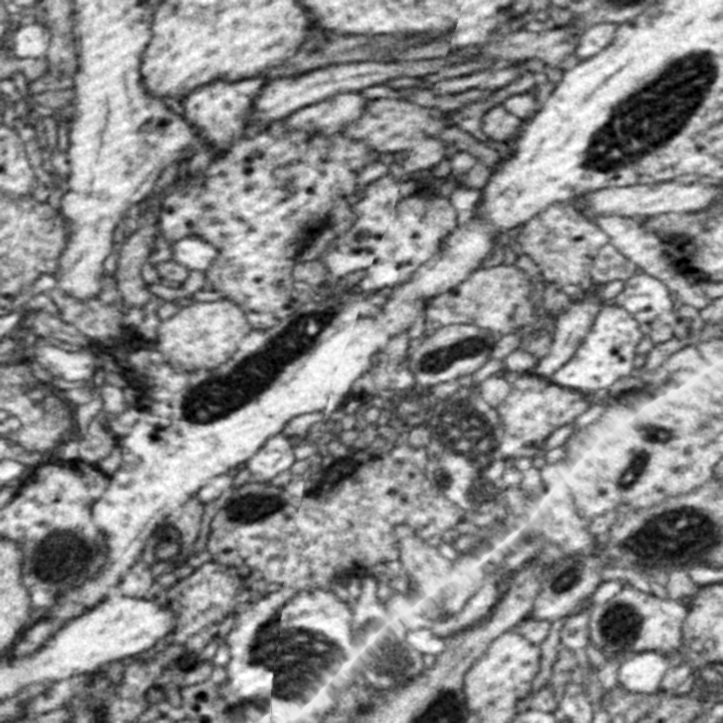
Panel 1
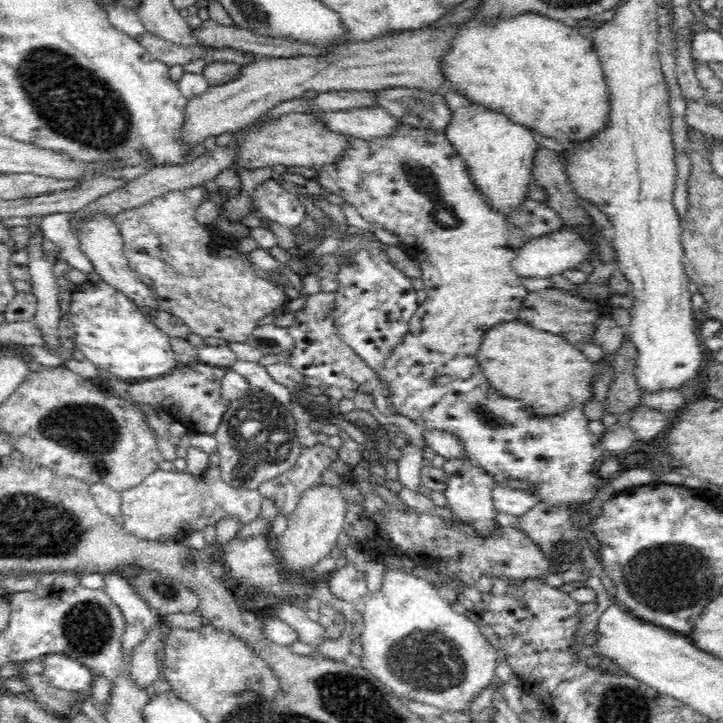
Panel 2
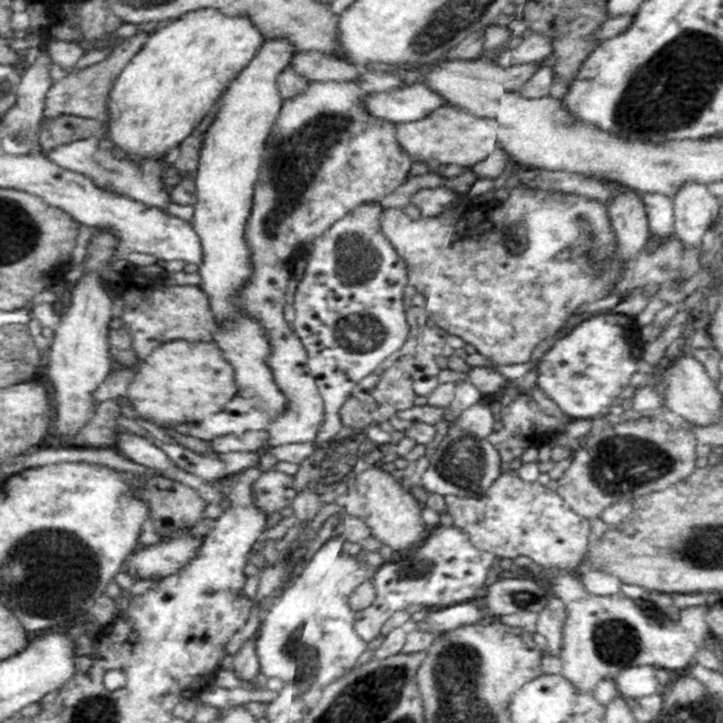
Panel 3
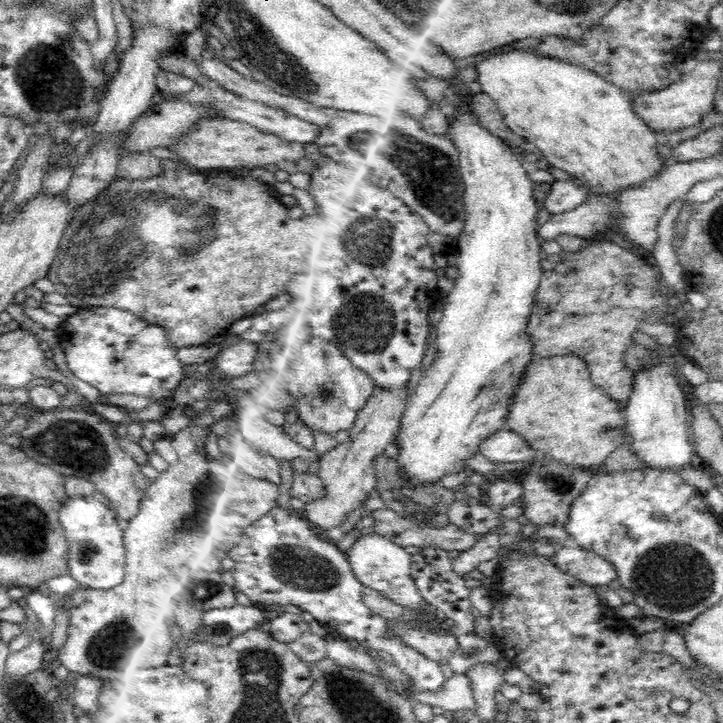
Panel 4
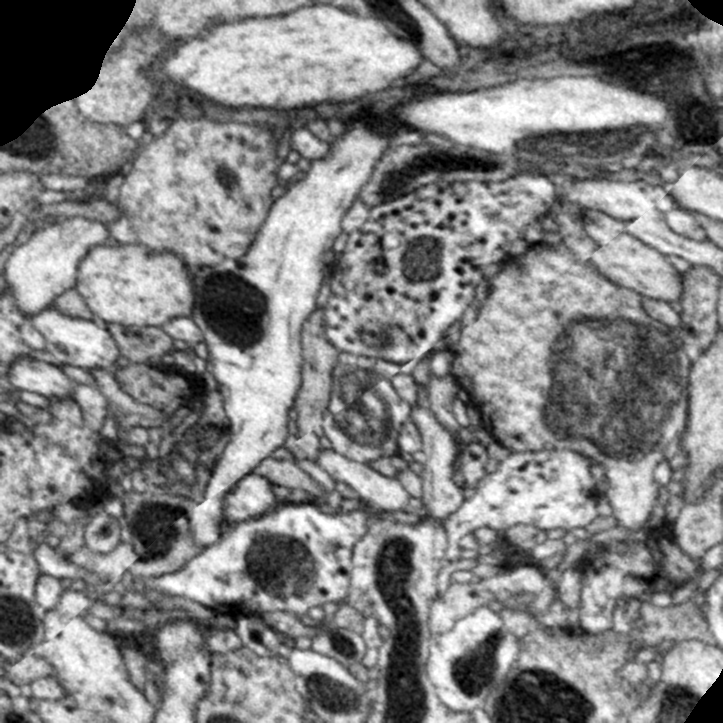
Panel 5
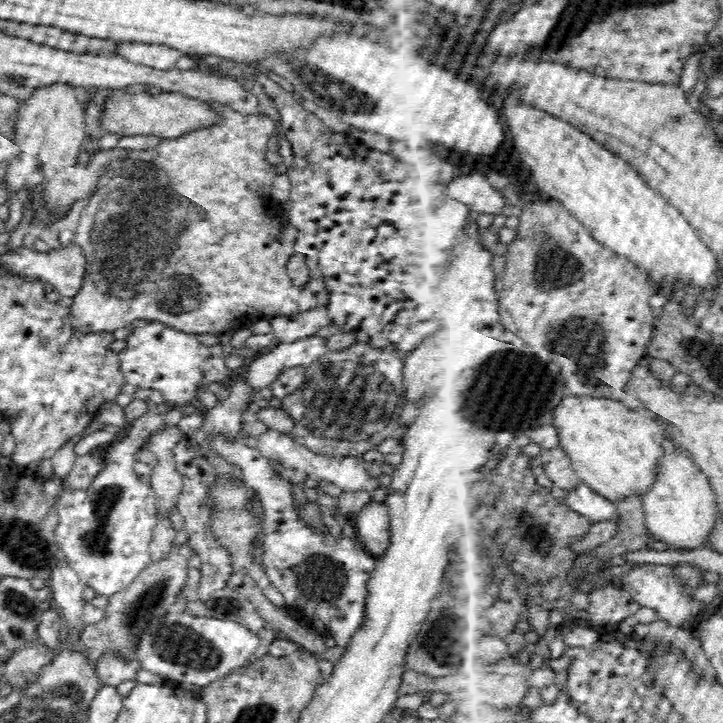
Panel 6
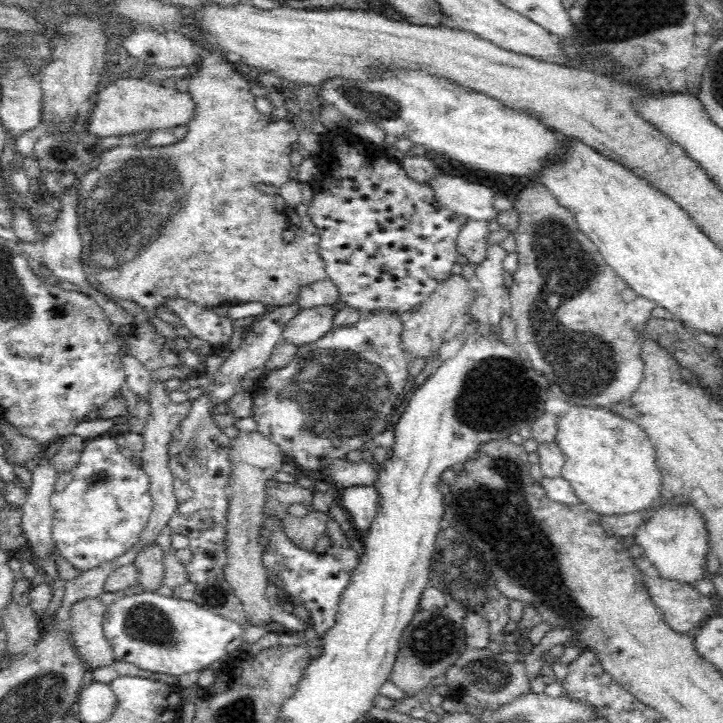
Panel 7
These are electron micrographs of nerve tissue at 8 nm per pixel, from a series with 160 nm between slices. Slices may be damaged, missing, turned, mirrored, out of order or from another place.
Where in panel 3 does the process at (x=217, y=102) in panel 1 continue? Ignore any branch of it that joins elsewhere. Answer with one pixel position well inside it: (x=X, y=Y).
(x=231, y=149)

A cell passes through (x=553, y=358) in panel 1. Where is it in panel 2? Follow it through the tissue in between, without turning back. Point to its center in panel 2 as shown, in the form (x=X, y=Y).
(x=100, y=242)

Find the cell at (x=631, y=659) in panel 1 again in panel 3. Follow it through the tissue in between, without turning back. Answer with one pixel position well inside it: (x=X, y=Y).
(x=639, y=681)

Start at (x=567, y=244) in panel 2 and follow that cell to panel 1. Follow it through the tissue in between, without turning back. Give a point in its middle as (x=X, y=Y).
(x=194, y=255)

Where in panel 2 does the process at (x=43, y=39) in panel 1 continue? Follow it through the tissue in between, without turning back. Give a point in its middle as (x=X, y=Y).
(x=708, y=46)

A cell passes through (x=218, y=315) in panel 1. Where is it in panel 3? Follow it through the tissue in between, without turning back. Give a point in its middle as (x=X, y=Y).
(x=190, y=376)

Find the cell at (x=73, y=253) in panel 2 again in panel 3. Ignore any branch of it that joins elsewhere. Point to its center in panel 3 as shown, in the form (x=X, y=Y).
(x=659, y=210)

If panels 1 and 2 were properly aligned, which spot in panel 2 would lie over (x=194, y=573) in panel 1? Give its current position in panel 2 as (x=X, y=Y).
(x=533, y=593)

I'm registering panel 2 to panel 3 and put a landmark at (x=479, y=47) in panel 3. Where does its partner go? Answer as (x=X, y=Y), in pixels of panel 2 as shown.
(x=241, y=53)

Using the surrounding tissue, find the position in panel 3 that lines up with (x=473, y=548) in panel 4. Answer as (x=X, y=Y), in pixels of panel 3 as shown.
(x=257, y=538)

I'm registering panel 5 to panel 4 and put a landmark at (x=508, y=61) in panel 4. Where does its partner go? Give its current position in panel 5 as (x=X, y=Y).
(x=426, y=35)

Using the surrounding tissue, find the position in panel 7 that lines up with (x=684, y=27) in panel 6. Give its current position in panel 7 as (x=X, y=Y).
(x=698, y=39)

